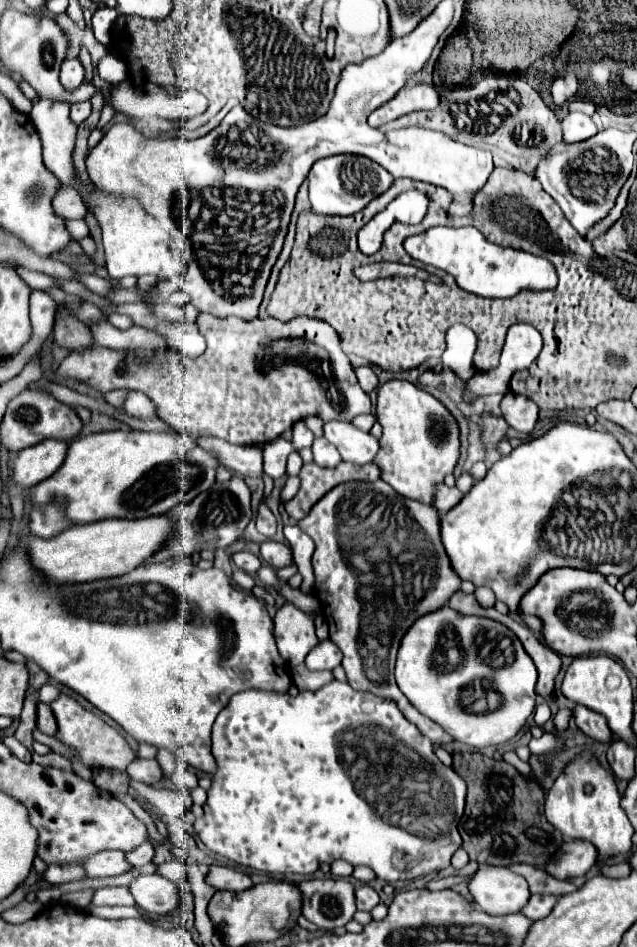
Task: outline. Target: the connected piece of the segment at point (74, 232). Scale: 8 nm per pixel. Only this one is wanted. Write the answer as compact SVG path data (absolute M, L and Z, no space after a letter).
M67 220L67 230L71 232L71 236L75 240L81 240L81 238L87 238L89 236L89 228L83 220Z

